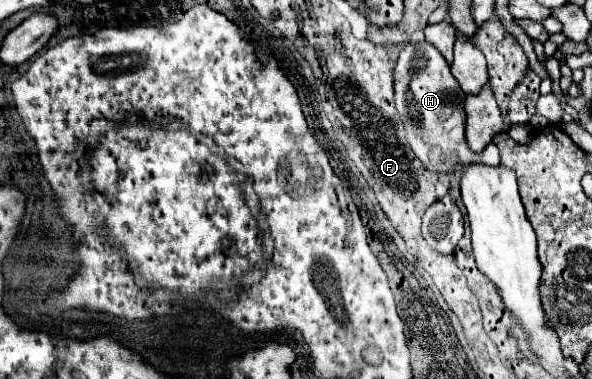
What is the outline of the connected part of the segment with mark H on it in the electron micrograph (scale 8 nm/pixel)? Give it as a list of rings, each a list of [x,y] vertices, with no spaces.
[[[428,41],[408,43],[400,51],[396,69],[394,69],[394,93],[396,93],[396,109],[404,119],[406,139],[416,153],[416,157],[426,165],[426,169],[436,173],[450,173],[456,165],[464,165],[470,161],[496,165],[500,163],[498,147],[490,143],[482,153],[470,151],[464,137],[464,91],[458,81],[450,73],[450,65],[442,57],[442,53],[430,45]]]

